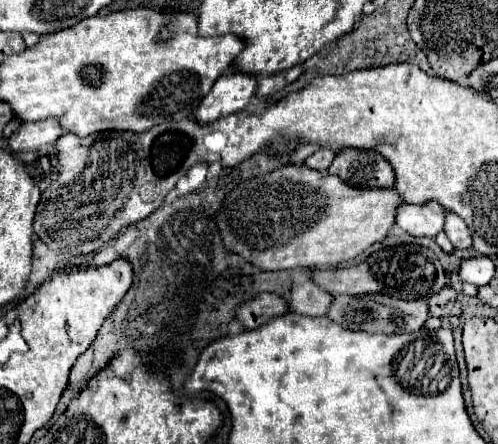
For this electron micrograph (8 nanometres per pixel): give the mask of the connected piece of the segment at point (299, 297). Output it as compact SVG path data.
M304 280L302 284L292 286L290 310L302 316L324 316L332 304L334 296L326 290L318 290L318 284Z

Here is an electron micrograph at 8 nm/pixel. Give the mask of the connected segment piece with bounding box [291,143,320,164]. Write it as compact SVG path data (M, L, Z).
M306 143L301 144L293 153L291 156L291 163L292 164L299 164L303 160L305 160L307 157L312 155L314 152L318 151L320 149L320 146L317 144L309 144Z

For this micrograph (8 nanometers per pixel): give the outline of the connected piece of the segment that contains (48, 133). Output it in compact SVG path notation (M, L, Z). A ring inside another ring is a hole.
M52 118L40 120L40 122L30 122L22 124L8 140L10 148L14 152L28 152L28 150L38 150L44 144L54 144L56 138L60 138L64 130L60 130L60 124Z

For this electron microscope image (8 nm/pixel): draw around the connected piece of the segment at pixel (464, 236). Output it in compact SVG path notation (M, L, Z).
M448 212L444 232L446 232L446 236L450 238L450 242L454 244L454 248L456 248L456 250L468 250L468 248L472 246L472 236L470 236L470 230L468 230L466 222L464 222L458 214Z

